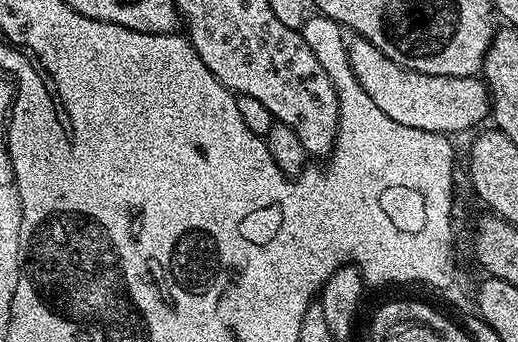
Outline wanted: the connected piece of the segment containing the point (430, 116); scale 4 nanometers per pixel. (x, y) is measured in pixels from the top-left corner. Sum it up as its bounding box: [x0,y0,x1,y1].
[347,35,490,134]

